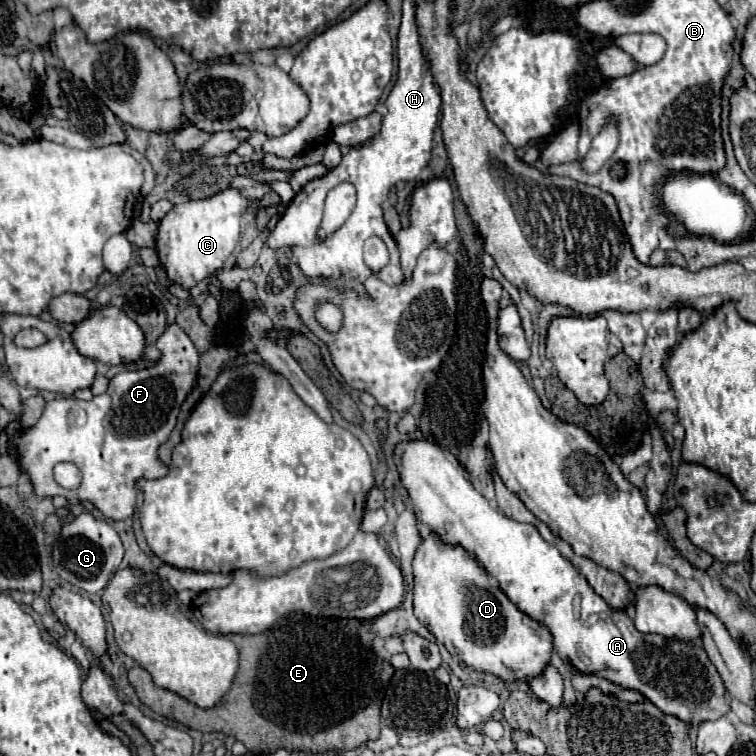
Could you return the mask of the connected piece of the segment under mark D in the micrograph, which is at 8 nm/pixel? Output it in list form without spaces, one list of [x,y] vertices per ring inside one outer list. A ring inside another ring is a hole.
[[[429,536],[417,548],[413,574],[415,616],[469,668],[495,674],[505,682],[531,680],[547,668],[553,652],[551,632],[519,612],[463,548],[449,546],[439,536]]]

